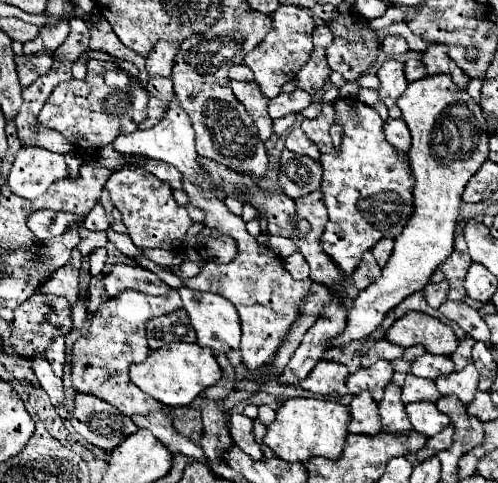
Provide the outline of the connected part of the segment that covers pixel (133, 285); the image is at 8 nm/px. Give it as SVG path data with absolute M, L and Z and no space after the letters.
M115 265L103 279L103 285L109 297L115 297L125 289L141 291L147 295L169 295L173 291L155 273L143 269L141 265Z

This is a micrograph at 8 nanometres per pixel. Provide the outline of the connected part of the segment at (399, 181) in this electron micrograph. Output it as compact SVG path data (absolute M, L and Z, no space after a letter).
M337 97L333 101L333 107L335 107L335 123L341 125L343 129L343 143L339 151L331 151L327 155L321 155L319 159L323 165L321 191L323 191L323 201L329 209L329 221L321 239L323 239L323 247L327 247L327 255L341 267L345 275L351 276L355 267L359 265L363 253L371 251L371 247L383 237L395 239L411 219L415 209L413 207L415 177L411 175L409 155L399 153L399 149L387 141L383 131L383 119L371 105L365 105L353 97L351 99Z

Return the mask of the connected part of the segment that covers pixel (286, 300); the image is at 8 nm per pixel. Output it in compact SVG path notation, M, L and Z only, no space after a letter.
M183 179L183 189L187 191L191 205L195 205L205 213L203 225L209 229L217 229L219 233L233 235L233 239L239 245L239 253L231 263L227 265L205 263L199 275L185 281L185 287L219 293L235 305L243 329L243 339L241 339L243 363L249 371L263 371L273 363L279 347L285 341L285 335L289 333L293 323L301 317L299 309L303 299L309 295L313 281L311 279L295 281L291 273L285 269L285 265L281 263L281 257L271 249L261 247L255 241L255 237L247 233L245 221L233 215L221 199L211 199L211 195L199 195L199 191L195 191L195 185L187 183L187 179Z

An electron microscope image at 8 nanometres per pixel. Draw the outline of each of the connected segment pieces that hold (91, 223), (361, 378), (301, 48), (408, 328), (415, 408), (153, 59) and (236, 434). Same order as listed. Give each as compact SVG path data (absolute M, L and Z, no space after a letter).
M97 203L97 205L89 211L89 215L87 215L85 221L83 221L83 227L89 229L89 231L107 231L107 229L109 229L109 219L107 219L105 209L103 209L101 203Z
M377 361L371 367L359 367L355 373L347 377L349 393L357 395L361 391L371 391L371 395L381 401L383 389L393 377L393 363L391 361Z
M283 5L273 14L281 14L279 19L275 17L275 29L271 29L267 33L267 37L253 49L253 53L249 53L249 57L245 57L245 65L255 73L255 81L261 85L261 91L269 99L279 95L281 85L287 81L293 81L297 71L311 57L311 51L313 51L311 39L313 39L313 31L317 27L315 17L311 17L309 11L305 11L303 7L297 7L297 5Z
M409 311L399 317L387 331L387 339L401 347L421 343L429 353L437 355L451 355L459 345L453 329L447 323L419 311Z
M431 401L409 403L407 413L409 413L413 429L427 435L427 437L433 437L433 435L441 433L451 423L451 419L447 415L443 415L437 409L437 405L431 403Z
M155 43L155 51L147 55L147 65L145 65L149 77L155 77L155 75L169 77L177 51L179 47L175 47L173 43Z
M233 413L229 417L229 433L233 437L233 441L247 453L251 455L255 461L263 459L263 451L259 447L259 443L253 437L253 419L249 419L243 413Z

